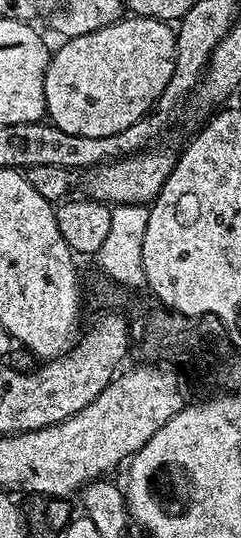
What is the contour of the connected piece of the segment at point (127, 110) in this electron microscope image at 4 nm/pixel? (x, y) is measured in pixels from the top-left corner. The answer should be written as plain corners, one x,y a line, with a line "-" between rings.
124,16
120,21
108,24
108,28
100,28
100,32
88,32
88,36
65,39
61,43
63,46
51,53
48,72
44,76
44,100
46,101
46,118
49,125
60,128
60,132
72,132
72,136
112,136
124,132
124,128
132,128
132,124
136,124
136,120
140,120
153,110
156,100
164,92
168,80
172,80
175,37
175,31
165,22

